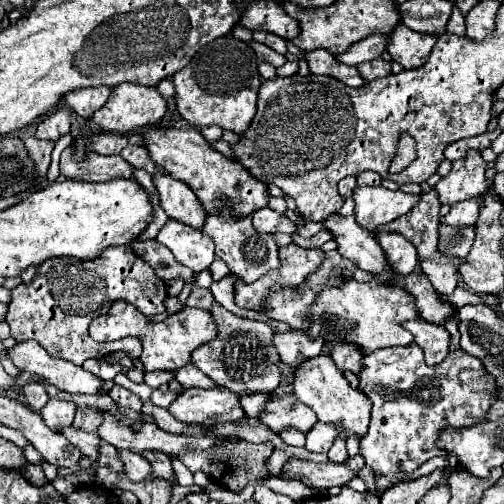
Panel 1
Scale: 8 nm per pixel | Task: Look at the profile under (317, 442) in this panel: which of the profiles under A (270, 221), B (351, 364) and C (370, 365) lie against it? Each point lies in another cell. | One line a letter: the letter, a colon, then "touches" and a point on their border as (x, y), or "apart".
A: apart
B: apart
C: apart

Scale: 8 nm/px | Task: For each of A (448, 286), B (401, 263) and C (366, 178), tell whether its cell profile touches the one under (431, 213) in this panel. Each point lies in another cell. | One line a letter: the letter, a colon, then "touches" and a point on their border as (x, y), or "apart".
A: touches (428, 256)
B: touches (404, 237)
C: apart

